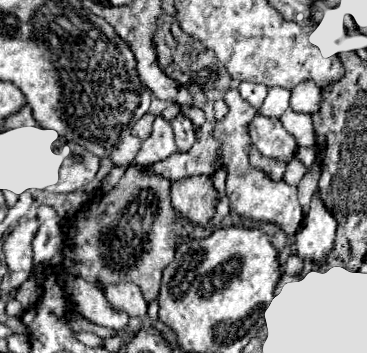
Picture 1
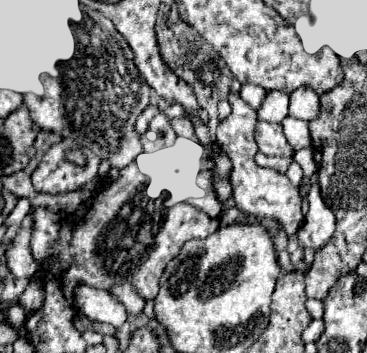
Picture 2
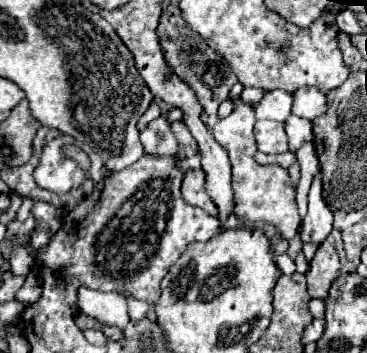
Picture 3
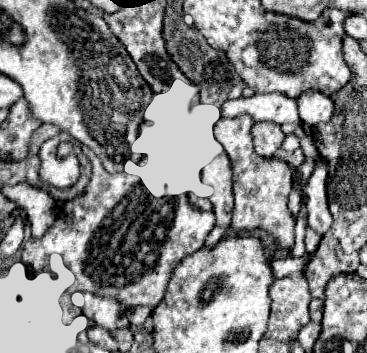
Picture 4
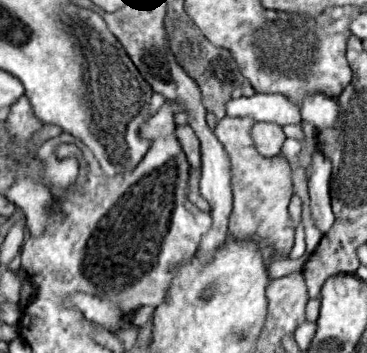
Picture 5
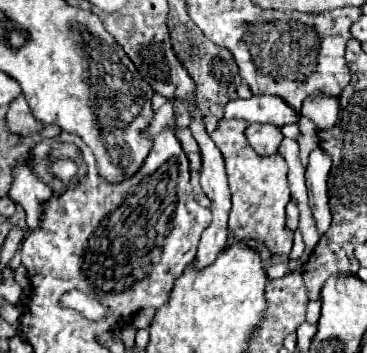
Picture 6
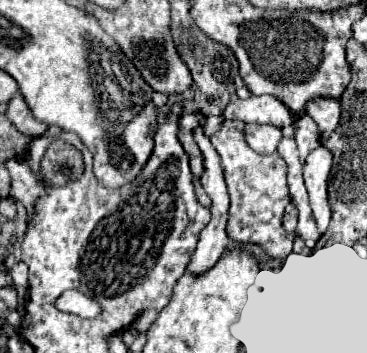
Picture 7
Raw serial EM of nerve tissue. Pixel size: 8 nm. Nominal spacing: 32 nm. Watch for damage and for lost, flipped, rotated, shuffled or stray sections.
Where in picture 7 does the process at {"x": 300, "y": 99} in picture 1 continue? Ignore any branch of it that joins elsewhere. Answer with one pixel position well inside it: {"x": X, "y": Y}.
{"x": 326, "y": 112}

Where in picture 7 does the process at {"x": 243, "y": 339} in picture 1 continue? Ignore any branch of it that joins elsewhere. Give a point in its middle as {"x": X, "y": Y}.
{"x": 192, "y": 346}

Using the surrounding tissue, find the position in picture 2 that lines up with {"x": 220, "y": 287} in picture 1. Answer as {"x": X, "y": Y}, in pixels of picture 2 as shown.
{"x": 222, "y": 285}

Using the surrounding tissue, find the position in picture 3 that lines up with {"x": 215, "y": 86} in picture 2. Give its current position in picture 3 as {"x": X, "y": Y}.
{"x": 215, "y": 89}

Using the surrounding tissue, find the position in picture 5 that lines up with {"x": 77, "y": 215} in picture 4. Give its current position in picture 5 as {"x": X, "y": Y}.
{"x": 76, "y": 216}

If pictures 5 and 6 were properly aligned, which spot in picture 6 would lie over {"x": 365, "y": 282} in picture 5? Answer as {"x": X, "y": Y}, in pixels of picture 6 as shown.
{"x": 366, "y": 282}

